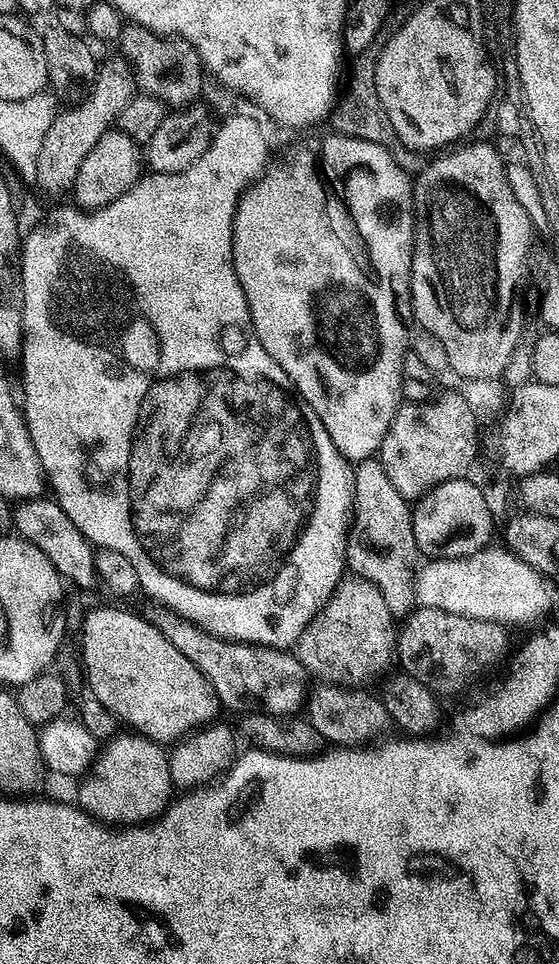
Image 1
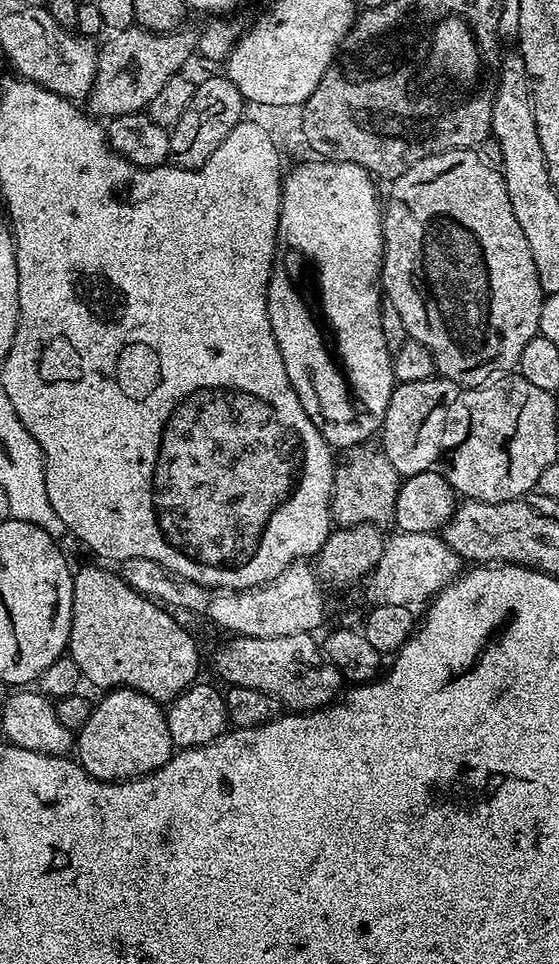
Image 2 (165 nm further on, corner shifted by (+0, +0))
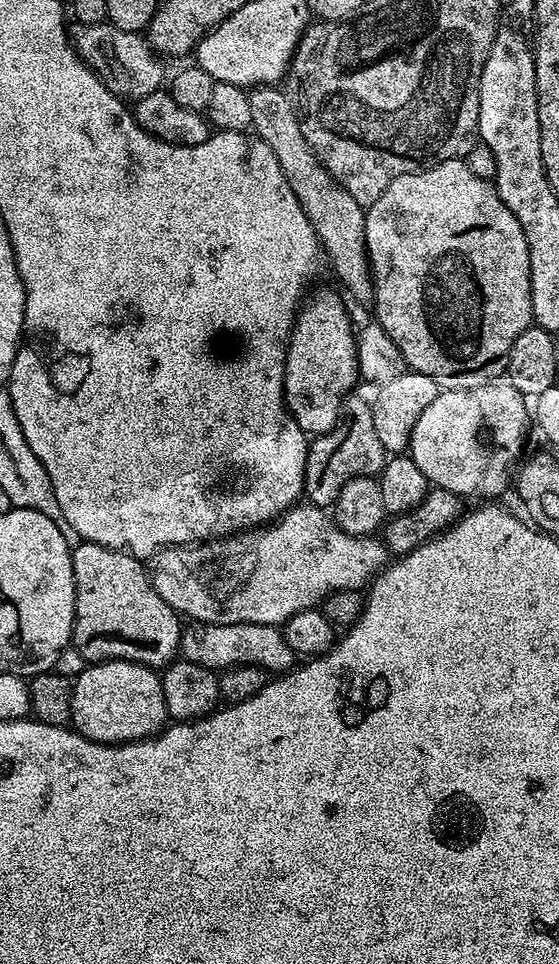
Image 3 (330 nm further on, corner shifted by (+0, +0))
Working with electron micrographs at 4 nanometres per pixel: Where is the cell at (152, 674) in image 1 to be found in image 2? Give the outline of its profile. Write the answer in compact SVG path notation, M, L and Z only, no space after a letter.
M77 571L72 578L72 632L68 635L67 651L72 660L78 662L81 677L96 688L104 688L100 690L129 688L141 692L161 706L175 700L197 683L200 652L191 634L163 611L167 612L159 603L133 590L115 571Z

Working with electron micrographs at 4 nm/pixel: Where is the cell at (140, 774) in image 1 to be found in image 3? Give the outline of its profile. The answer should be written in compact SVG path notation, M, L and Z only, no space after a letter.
M101 660L89 663L72 680L72 722L71 727L87 740L93 740L99 744L133 744L135 740L147 740L159 733L169 723L170 717L166 710L166 698L162 694L161 673L155 668L148 668L133 660Z

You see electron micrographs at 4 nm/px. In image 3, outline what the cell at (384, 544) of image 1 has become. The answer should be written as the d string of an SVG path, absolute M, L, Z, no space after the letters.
M349 395L345 399L342 419L336 427L317 435L308 445L304 496L309 505L325 510L331 509L346 482L350 482L355 476L379 477L380 471L384 469L384 463L390 458L374 430L371 403L356 395Z

